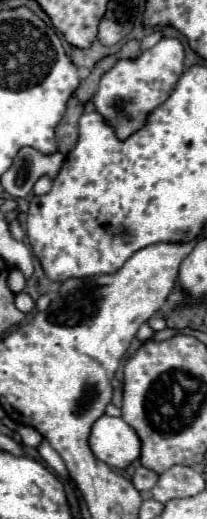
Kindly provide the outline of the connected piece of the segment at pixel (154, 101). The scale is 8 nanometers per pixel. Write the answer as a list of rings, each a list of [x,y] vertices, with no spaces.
[[[162,38],[154,48],[144,50],[134,60],[118,60],[102,80],[92,102],[96,112],[110,124],[118,140],[130,138],[144,128],[152,110],[156,110],[172,94],[176,82],[184,72],[184,48],[176,38]]]

